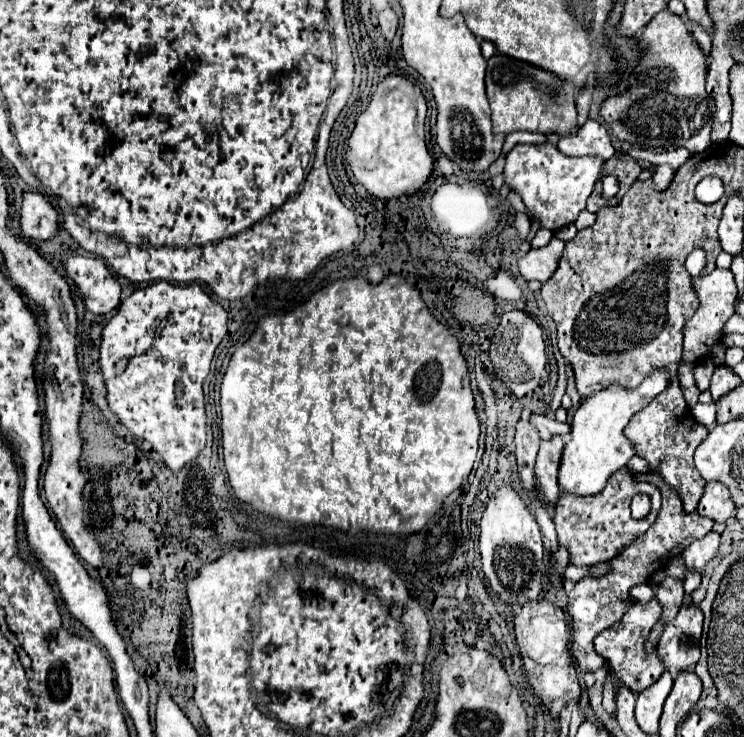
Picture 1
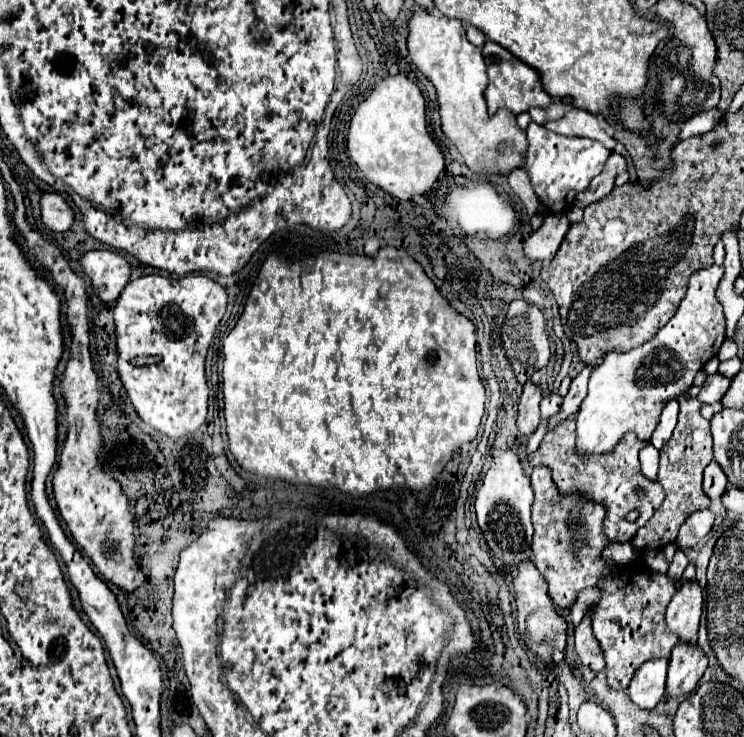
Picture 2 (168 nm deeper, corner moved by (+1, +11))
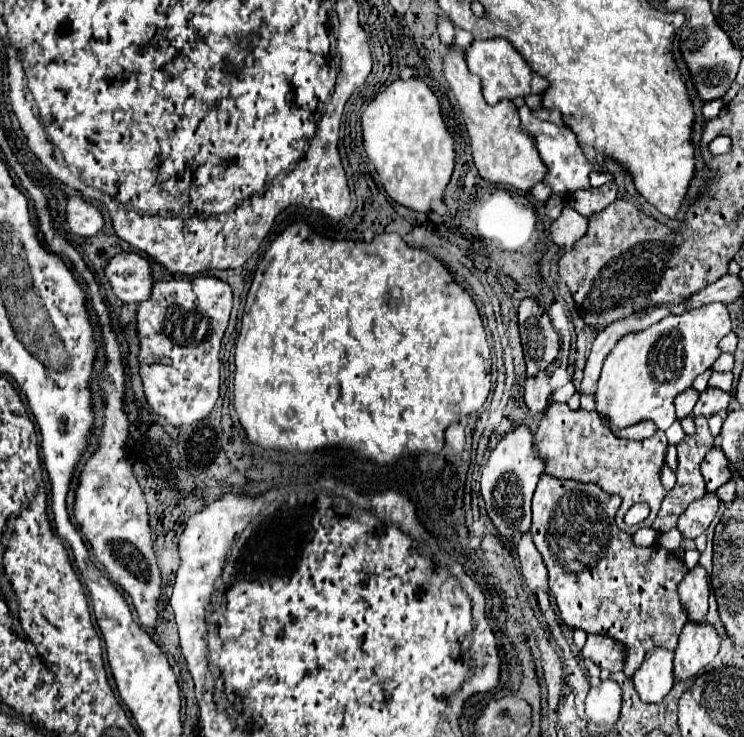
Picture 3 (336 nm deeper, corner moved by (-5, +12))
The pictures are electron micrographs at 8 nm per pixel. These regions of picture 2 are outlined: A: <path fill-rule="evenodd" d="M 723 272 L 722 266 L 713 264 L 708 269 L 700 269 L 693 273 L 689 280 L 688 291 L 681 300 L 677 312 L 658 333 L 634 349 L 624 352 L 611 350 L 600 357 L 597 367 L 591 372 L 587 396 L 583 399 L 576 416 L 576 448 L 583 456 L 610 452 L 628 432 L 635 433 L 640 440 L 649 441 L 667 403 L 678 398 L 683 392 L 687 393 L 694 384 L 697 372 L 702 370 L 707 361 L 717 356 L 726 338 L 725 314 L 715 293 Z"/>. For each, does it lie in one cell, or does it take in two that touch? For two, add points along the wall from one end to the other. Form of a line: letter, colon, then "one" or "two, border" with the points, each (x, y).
A: one

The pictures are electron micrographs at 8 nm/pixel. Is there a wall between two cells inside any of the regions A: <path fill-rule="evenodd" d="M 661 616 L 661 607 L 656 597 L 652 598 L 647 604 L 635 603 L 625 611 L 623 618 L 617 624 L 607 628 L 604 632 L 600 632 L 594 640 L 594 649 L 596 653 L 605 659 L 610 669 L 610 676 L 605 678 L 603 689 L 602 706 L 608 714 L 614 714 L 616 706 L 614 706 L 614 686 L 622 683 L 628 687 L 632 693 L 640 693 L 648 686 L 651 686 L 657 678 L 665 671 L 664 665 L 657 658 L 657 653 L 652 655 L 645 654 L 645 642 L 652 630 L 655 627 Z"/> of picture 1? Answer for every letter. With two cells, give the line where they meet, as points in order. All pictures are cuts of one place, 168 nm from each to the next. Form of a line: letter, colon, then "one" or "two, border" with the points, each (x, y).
A: one

